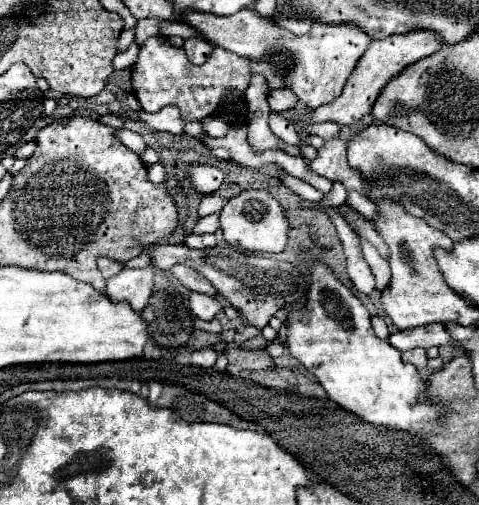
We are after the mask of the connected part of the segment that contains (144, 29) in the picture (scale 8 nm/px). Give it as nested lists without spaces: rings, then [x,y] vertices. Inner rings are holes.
[[[140,20],[136,28],[136,40],[142,44],[150,36],[158,36],[158,22],[160,20]]]

